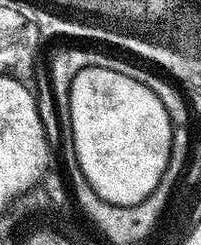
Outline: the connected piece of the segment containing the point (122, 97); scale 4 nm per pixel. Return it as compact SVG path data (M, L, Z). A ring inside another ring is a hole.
M92 66L89 69L81 69L78 73L72 73L71 80L67 84L71 90L71 130L73 131L77 161L87 178L87 182L99 194L99 198L103 198L115 206L135 206L137 203L143 202L143 198L147 198L151 194L151 190L155 190L155 186L159 186L159 182L168 168L169 155L172 150L172 136L175 131L175 125L169 119L163 102L160 101L152 90L144 85L142 79L136 80L127 73L120 72L119 70L109 70Z

